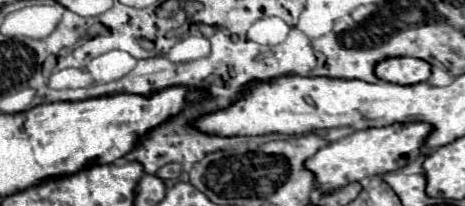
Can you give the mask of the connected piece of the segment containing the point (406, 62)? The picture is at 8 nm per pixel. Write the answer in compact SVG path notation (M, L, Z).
M385 58L375 66L375 76L391 84L419 84L431 76L431 66L419 58Z

